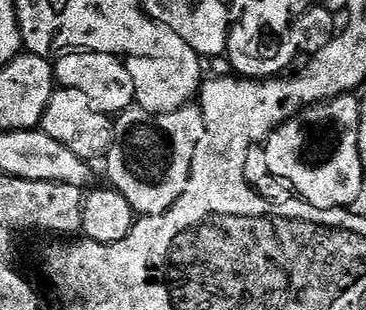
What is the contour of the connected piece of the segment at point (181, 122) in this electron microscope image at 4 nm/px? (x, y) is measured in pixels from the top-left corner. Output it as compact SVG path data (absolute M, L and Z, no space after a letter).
M187 104L180 110L164 114L162 126L170 132L169 140L164 140L164 162L160 168L152 168L152 172L144 172L134 178L134 174L124 178L124 190L121 195L134 208L135 213L142 216L159 216L166 213L172 205L179 200L180 194L187 188L190 181L190 170L188 168L188 158L192 152L192 146L199 146L202 136L205 135L204 118L199 105Z

